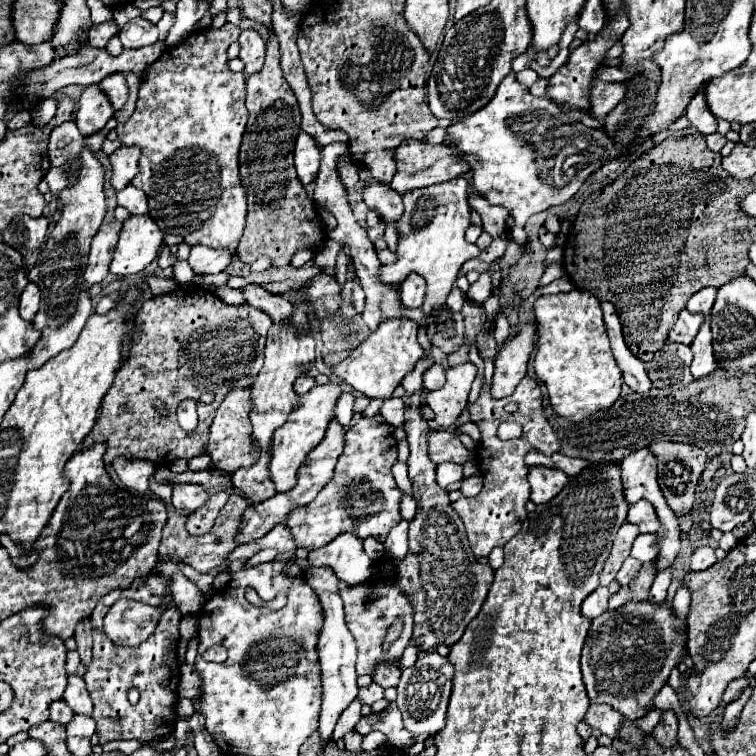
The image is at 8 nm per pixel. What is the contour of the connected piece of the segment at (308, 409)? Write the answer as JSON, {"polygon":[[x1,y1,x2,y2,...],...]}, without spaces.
{"polygon":[[328,382,324,386,314,386,310,392,300,396,298,406,292,410,292,414,288,416,284,426,280,426,274,432,274,446,272,446,274,458,270,462,270,478,276,486,276,490,292,490,296,486,298,468,306,462,308,452,314,446,318,446,320,440,324,438,328,424,336,416,334,408,336,408,336,402,340,396,342,396,342,388,334,382]]}

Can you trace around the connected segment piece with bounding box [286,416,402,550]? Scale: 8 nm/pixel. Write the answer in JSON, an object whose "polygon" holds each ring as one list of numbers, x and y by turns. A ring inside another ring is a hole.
{"polygon":[[374,416,374,418,362,418,358,424,354,424,346,436,344,436,344,452,338,458,336,470,334,470,334,478,330,480,330,484,326,484,320,494,316,496,316,500,312,500,312,504,304,506,304,508,296,508,296,512,292,512,292,516,288,518,286,526,292,530,296,546,304,546,308,550,316,550,322,548,326,544,330,544,338,534,350,532,358,538,376,538,380,542,386,540,388,532,400,522,400,500,402,500,402,492,394,482,392,476,392,466,398,460,398,448,396,448,396,438,394,438,394,428,388,426,382,416]]}

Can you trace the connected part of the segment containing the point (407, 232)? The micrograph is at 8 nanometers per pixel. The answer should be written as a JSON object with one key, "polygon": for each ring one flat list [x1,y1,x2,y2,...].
{"polygon":[[454,178,428,188,418,188,404,196,404,214,400,222,396,222,398,230,396,262,382,266,378,276,386,286,398,290,400,284,408,278,408,274,412,272,420,274,428,284,424,318,428,318,438,306,446,302,448,292,452,290,462,264,480,256,480,248,464,240,464,232,470,226,470,206,466,196,468,180,464,178]]}

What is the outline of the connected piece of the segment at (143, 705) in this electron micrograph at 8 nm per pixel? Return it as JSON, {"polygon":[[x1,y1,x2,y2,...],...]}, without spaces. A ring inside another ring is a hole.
{"polygon":[[150,574,142,580,136,580,128,590,112,590,108,592,94,608,92,612,92,626,94,626,94,656,92,662,86,666,84,680,88,684,90,698,94,702,92,718,96,720,96,734,100,738,100,744,104,746,110,740,138,740,138,742,150,742,156,738,170,736,176,726,176,704,178,704,178,682,180,682,180,666,176,660,176,646,180,640,180,610,174,604,168,604,168,608,162,612,158,626,154,634,144,640,142,644,134,648,116,646,104,632,102,632,102,620,108,612,108,606,118,598,128,598,136,602,146,602,152,606,160,606,162,598,166,596,168,580,160,574],[138,688,140,702,132,706,128,702,128,690]]}

